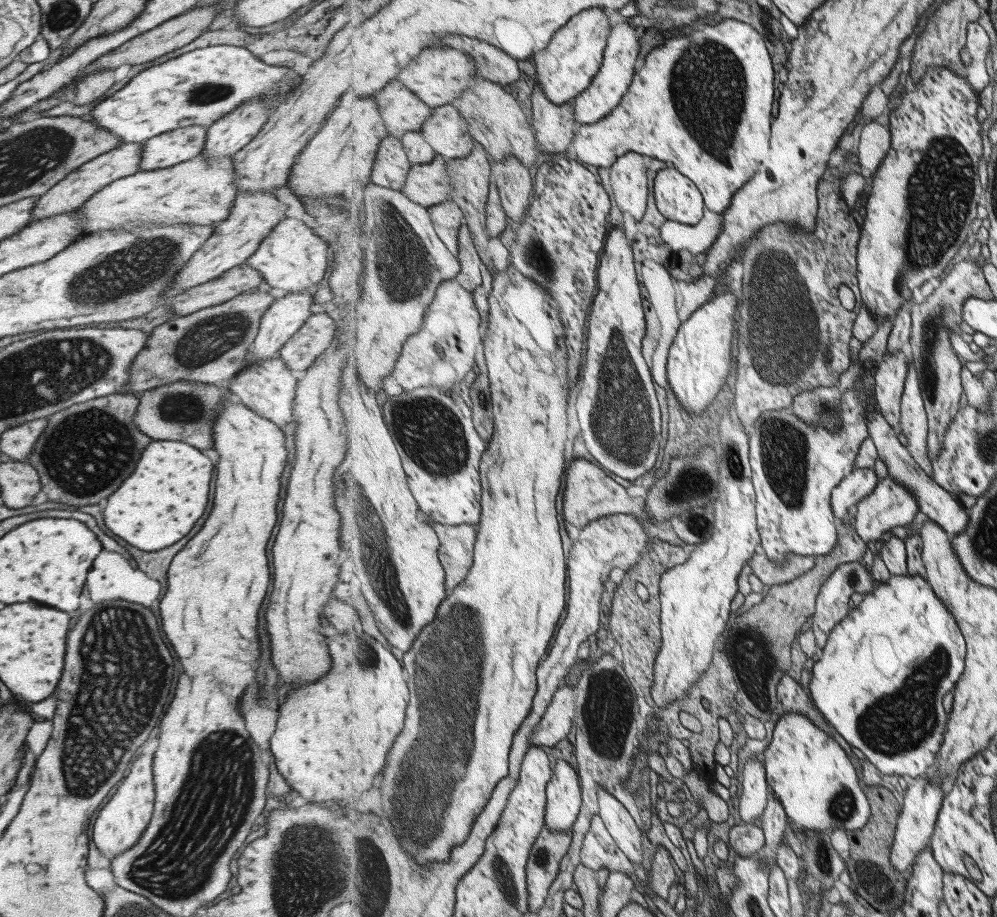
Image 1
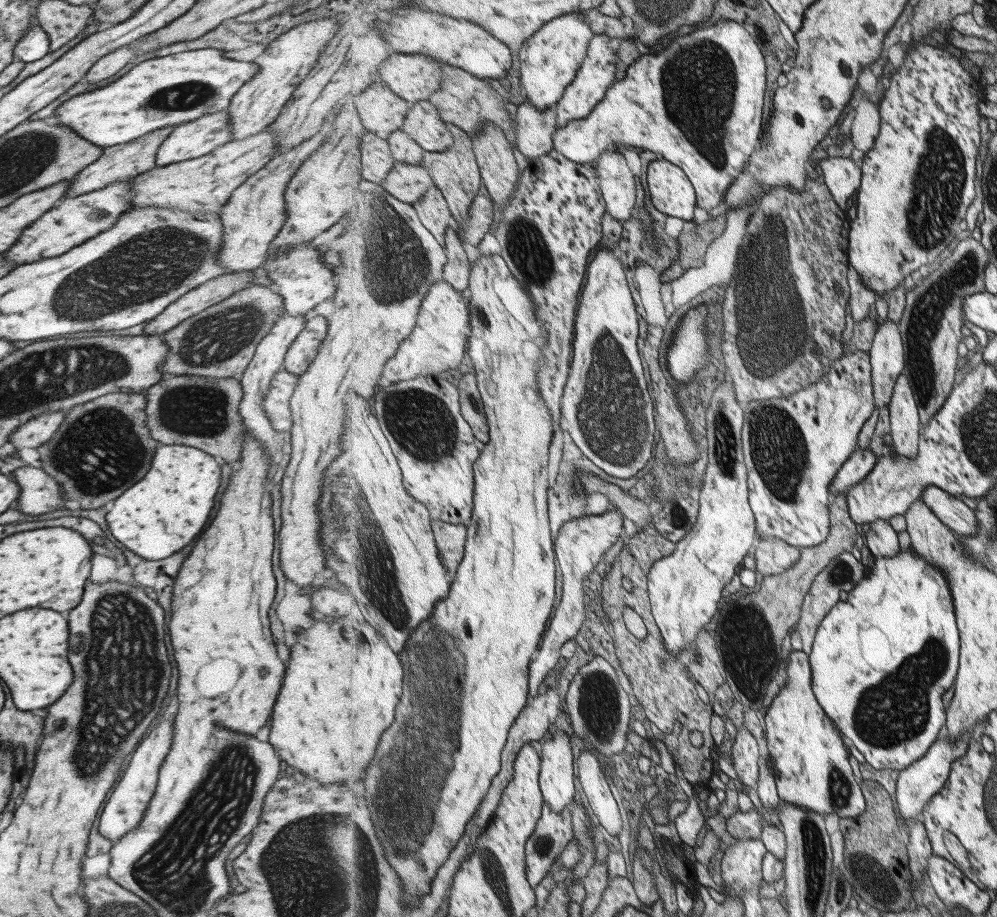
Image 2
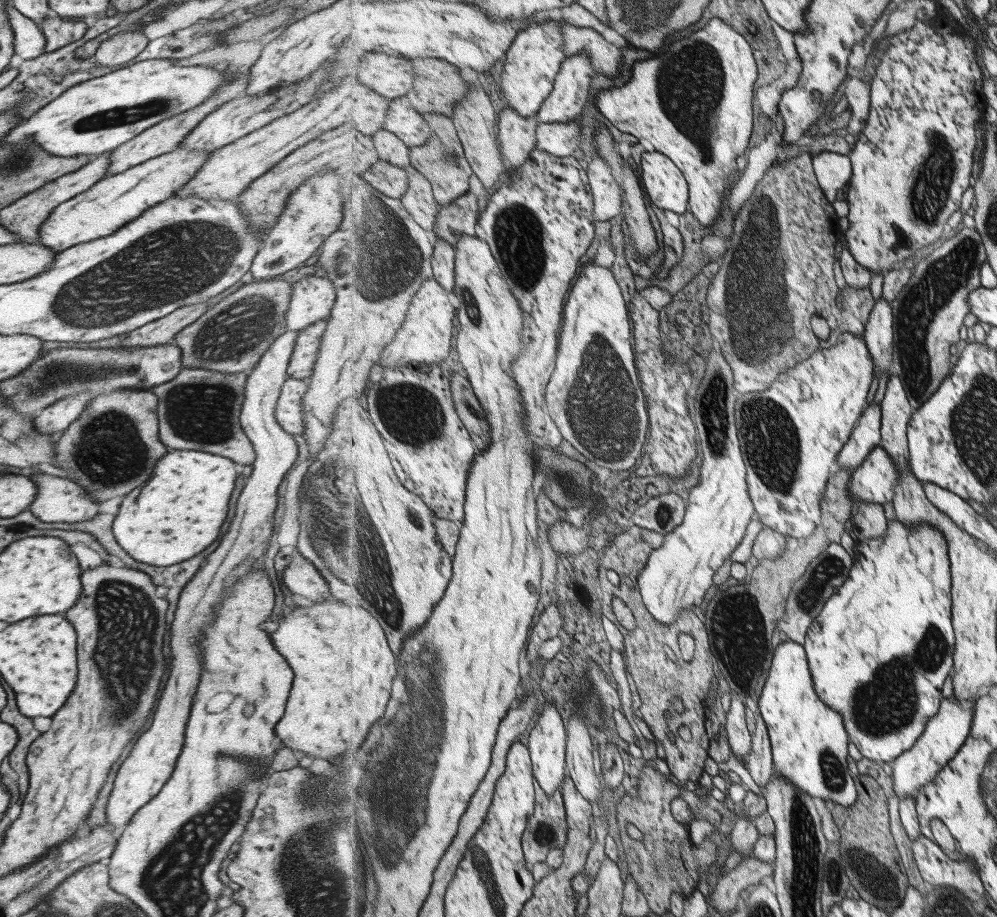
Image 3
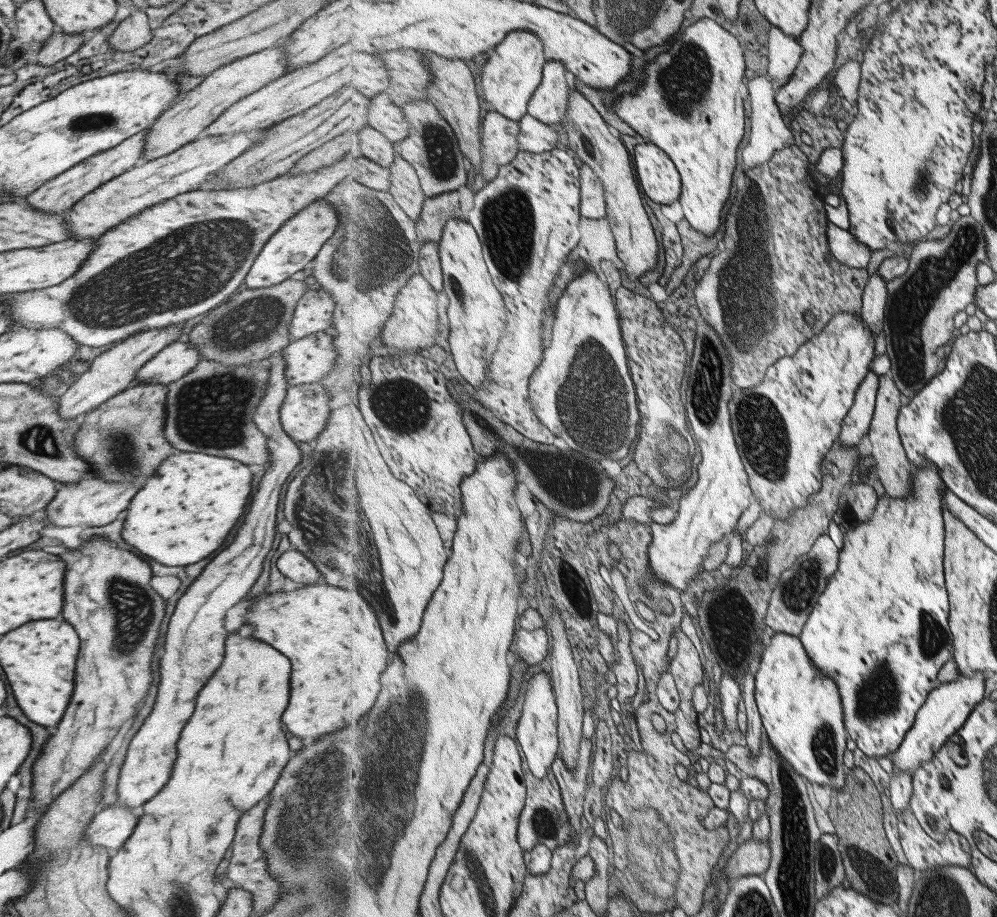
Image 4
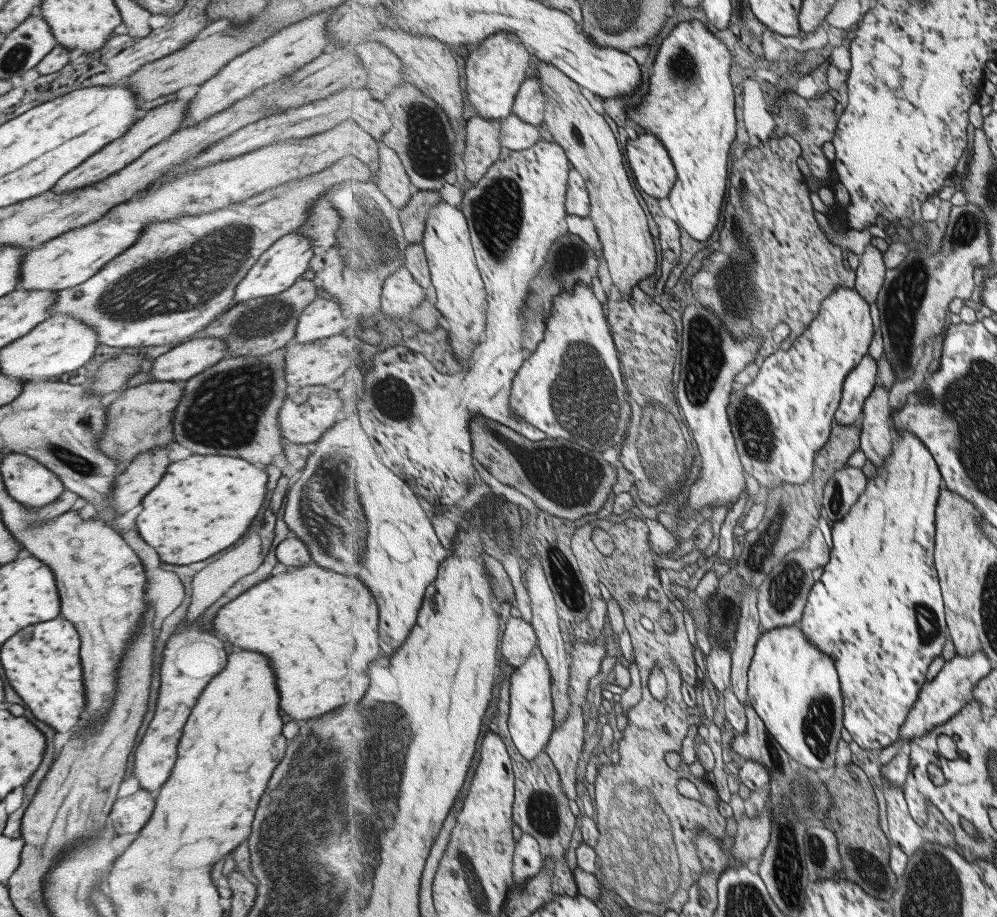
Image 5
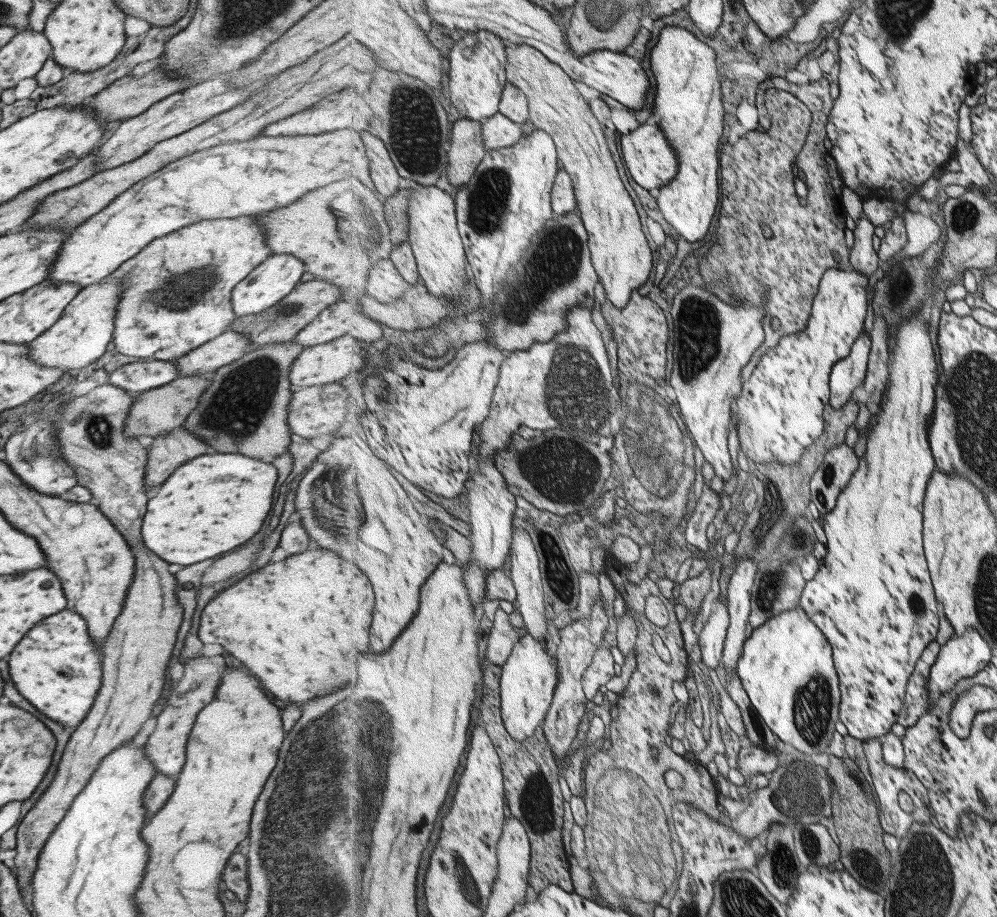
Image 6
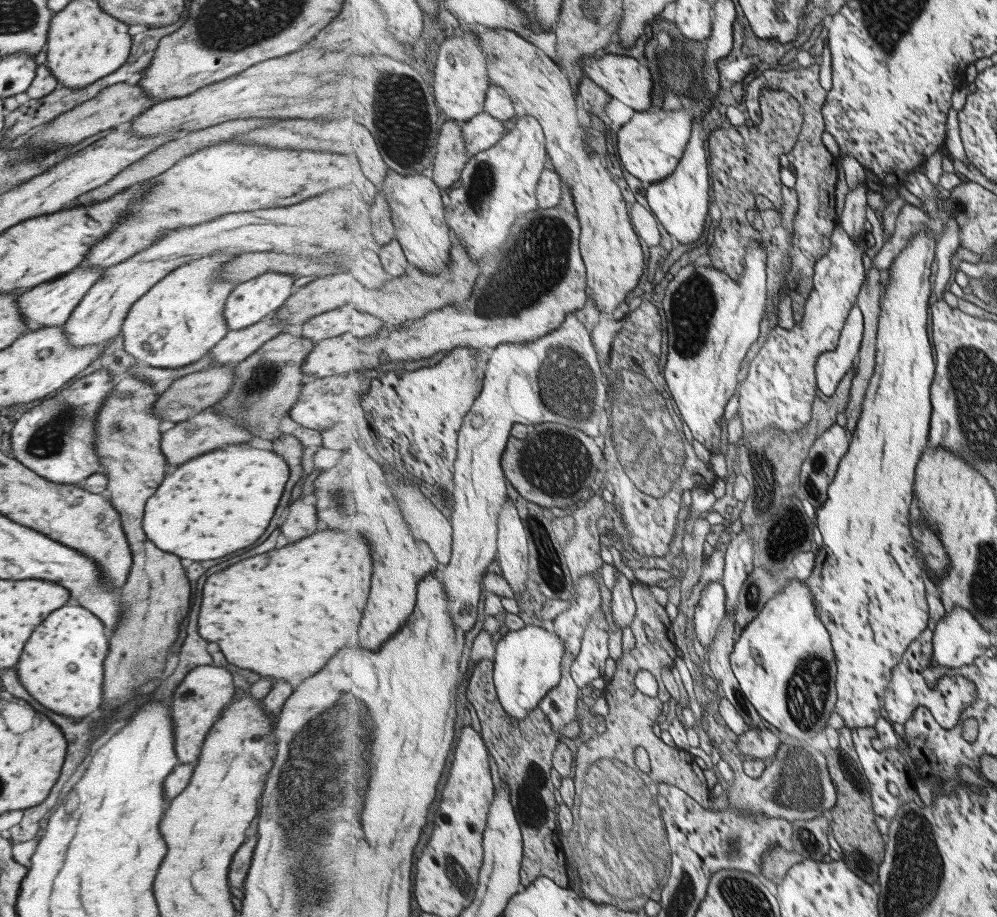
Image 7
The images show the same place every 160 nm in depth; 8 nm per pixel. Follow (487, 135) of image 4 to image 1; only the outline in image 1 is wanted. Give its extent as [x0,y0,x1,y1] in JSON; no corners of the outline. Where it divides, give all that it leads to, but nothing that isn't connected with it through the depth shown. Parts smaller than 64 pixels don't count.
[531,86,581,156]

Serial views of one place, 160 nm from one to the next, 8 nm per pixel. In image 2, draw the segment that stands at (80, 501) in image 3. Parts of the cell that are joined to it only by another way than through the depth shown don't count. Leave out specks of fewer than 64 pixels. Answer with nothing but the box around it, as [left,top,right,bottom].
[11,465,64,516]

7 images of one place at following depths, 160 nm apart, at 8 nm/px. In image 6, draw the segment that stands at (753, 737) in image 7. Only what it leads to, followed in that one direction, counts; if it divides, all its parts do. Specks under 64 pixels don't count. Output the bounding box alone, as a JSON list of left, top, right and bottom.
[738,744,779,779]

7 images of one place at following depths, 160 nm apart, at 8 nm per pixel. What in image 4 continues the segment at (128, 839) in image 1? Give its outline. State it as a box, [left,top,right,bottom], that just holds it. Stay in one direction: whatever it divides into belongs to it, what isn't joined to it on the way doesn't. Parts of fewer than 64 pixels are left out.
[116,356,301,809]

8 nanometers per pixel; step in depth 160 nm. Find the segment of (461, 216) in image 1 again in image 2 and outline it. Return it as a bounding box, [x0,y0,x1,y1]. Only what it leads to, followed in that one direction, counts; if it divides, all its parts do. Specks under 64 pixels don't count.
[413,186,454,247]

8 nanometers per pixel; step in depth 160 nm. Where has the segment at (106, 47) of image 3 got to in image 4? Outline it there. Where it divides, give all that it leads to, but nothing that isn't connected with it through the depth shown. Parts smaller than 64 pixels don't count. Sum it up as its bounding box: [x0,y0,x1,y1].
[108,9,152,52]

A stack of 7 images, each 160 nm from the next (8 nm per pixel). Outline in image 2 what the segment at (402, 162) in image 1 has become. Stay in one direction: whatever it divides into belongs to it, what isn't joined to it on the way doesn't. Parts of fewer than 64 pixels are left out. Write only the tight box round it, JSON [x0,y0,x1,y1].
[362,131,397,183]

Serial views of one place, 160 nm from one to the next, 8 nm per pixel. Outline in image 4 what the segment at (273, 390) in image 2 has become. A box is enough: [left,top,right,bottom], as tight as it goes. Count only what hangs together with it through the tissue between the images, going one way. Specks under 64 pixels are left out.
[278,383,332,443]

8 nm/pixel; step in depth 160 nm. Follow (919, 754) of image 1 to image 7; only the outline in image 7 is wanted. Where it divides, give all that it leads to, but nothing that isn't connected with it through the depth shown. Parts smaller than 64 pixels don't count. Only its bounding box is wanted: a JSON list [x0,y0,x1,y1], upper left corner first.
[803,232,938,728]

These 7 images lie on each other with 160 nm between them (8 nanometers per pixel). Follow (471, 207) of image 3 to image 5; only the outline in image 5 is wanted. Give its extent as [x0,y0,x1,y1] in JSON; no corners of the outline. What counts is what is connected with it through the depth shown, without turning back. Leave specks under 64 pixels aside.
[401,190,442,244]

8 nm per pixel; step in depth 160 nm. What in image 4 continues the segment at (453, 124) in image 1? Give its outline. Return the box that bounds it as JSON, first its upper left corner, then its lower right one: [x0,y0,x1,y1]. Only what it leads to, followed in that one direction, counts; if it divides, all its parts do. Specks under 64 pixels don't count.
[370,93,410,142]

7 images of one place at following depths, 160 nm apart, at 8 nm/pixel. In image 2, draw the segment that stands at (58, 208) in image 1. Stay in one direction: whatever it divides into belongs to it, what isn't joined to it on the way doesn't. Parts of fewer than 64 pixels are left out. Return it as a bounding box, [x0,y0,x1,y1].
[63,126,176,198]

